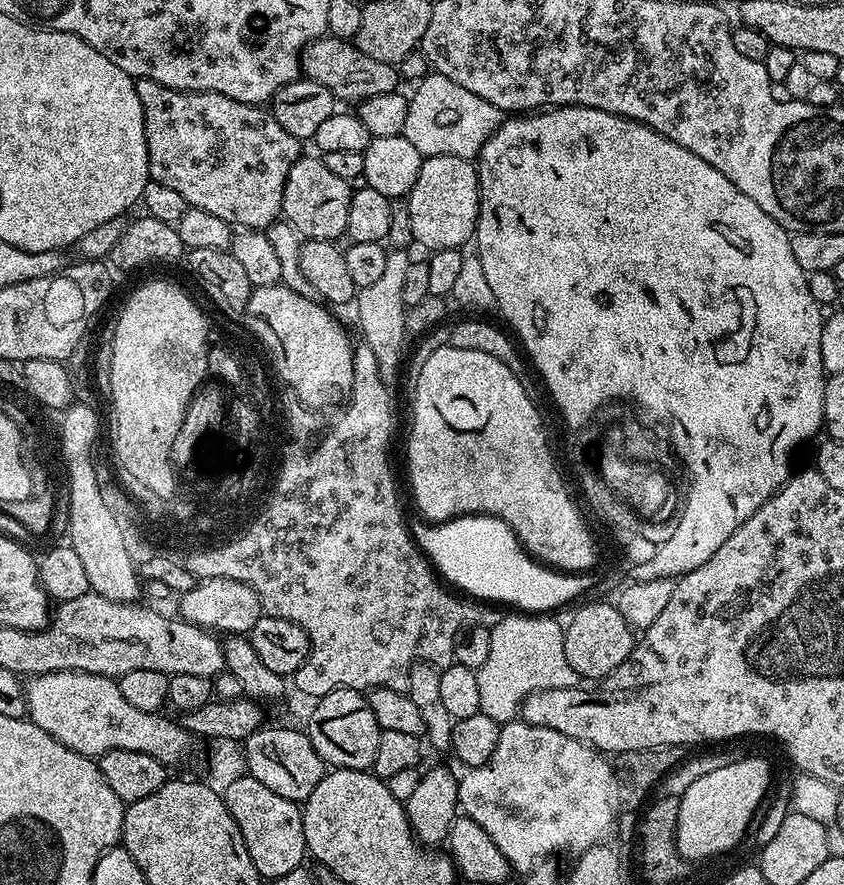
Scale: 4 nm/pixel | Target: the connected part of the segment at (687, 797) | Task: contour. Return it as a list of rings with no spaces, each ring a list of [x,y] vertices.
[[[744,756],[741,760],[729,759],[718,770],[713,770],[710,774],[703,775],[698,782],[691,783],[690,788],[678,798],[680,805],[676,841],[684,859],[689,862],[708,860],[711,856],[720,856],[723,852],[730,851],[747,834],[771,784],[772,768],[760,756]]]

